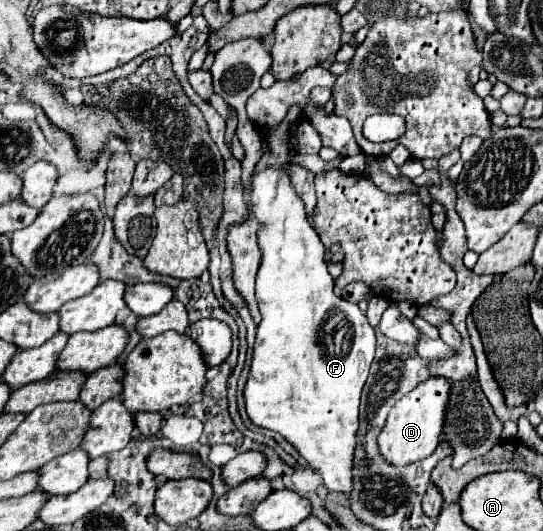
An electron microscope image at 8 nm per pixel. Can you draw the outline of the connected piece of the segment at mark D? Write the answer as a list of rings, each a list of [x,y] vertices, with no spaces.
[[[430,377],[414,391],[404,395],[388,413],[386,425],[378,437],[380,453],[386,461],[392,461],[392,465],[408,465],[412,461],[428,457],[440,443],[440,435],[446,421],[448,401],[452,393],[452,381],[444,377]]]

